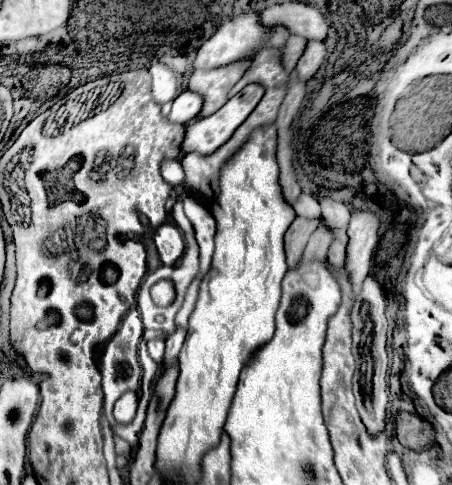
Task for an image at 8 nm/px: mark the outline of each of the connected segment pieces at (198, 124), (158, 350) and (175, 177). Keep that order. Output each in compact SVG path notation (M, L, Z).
M248 84L242 92L230 98L218 112L212 116L192 120L186 124L184 140L180 144L180 152L198 152L198 154L212 154L224 142L230 140L234 130L250 116L264 94L264 88L256 84Z
M154 338L154 340L148 340L148 354L152 356L154 362L162 362L162 356L164 356L164 340L160 338Z
M164 160L162 162L162 178L174 188L174 186L178 186L178 184L182 184L184 182L184 170L182 164L180 164L180 160Z

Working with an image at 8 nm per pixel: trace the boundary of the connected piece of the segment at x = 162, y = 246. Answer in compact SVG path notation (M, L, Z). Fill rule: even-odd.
M162 224L154 234L154 242L156 242L156 248L158 248L160 260L166 266L172 266L184 252L182 234L174 224Z

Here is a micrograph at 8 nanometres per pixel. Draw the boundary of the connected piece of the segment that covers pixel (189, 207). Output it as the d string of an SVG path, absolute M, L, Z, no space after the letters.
M184 200L184 212L194 226L196 240L198 240L198 246L200 246L200 272L198 272L198 276L202 278L208 272L210 260L212 260L212 254L214 254L216 220L214 220L212 212L206 206L202 206L198 200Z

